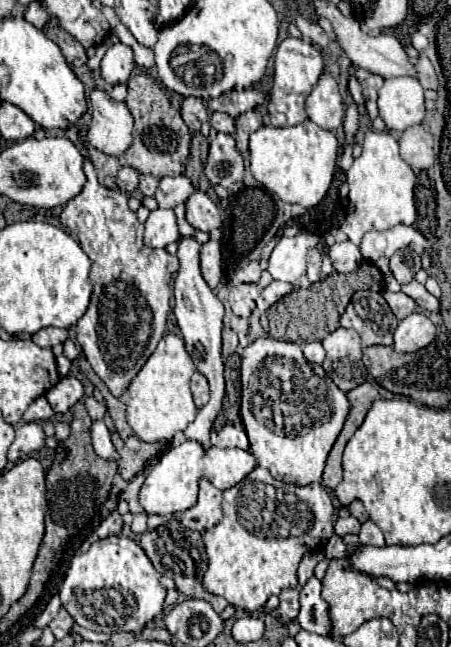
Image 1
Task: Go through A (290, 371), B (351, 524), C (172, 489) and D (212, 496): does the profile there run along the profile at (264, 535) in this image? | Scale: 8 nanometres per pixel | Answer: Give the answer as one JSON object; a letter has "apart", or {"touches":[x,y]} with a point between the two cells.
{"A":{"touches":[284,481]},"B":{"touches":[333,524]},"C":{"touches":[239,481]},"D":{"touches":[222,514]}}

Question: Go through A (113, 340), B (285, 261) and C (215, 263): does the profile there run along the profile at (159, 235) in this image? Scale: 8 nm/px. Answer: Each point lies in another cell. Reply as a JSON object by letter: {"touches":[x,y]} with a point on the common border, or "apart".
{"A":{"touches":[144,241]},"B":"apart","C":"apart"}

